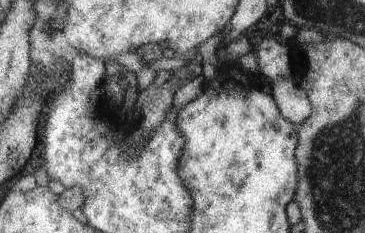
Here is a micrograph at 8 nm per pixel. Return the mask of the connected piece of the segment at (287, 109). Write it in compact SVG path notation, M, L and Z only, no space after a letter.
M277 77L271 82L271 94L277 101L277 107L280 107L282 114L294 124L303 123L312 114L312 103L307 93L297 85L293 83L290 77Z

